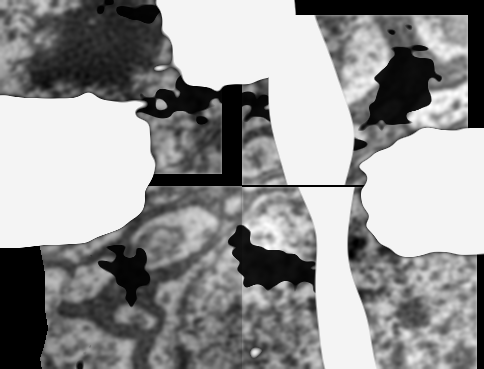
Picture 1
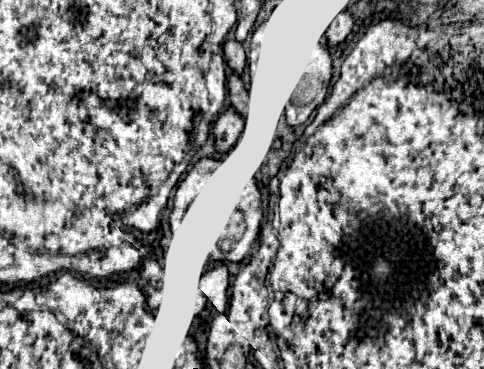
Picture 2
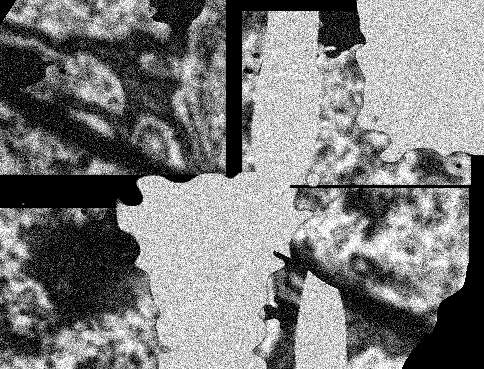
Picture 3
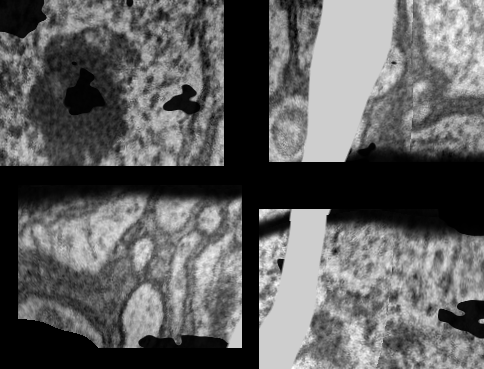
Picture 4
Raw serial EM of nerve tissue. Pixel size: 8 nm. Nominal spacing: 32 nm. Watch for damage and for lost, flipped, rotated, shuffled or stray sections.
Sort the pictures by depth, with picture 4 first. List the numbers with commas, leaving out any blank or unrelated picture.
4, 3, 1, 2

